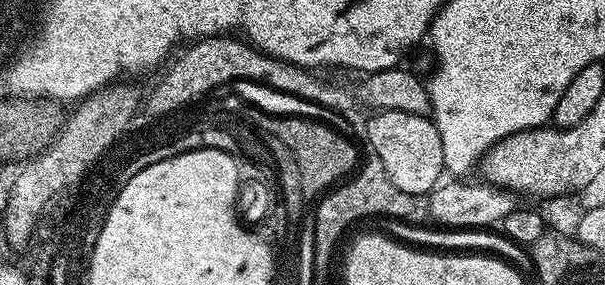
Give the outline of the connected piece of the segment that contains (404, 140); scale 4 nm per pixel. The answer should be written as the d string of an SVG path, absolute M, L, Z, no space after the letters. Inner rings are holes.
M378 111L371 117L374 118L366 125L369 152L384 163L388 179L392 179L400 191L408 191L413 197L421 198L429 194L443 180L446 168L440 131L433 120L429 116L408 115L408 111Z

